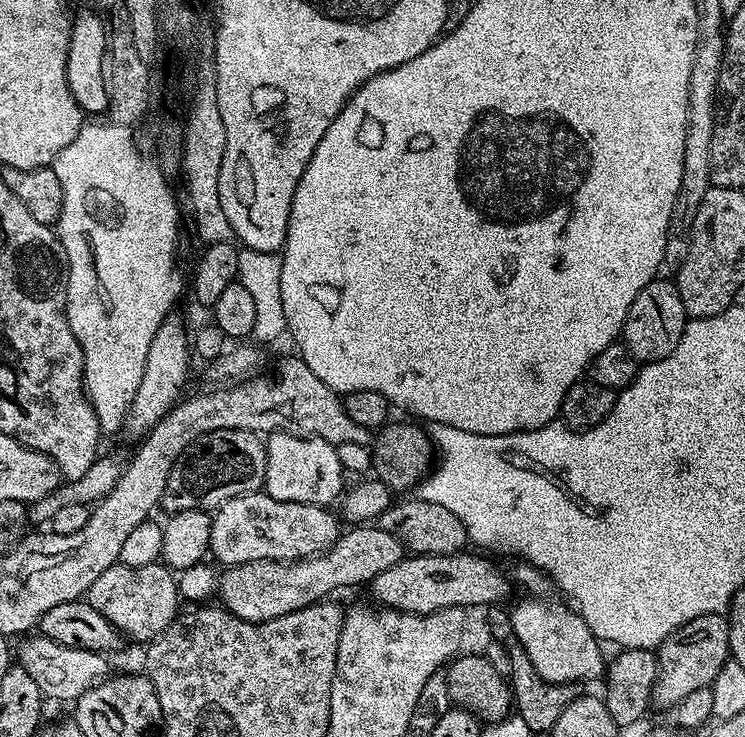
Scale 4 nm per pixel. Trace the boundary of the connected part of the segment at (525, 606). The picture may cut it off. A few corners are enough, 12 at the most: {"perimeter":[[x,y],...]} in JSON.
{"perimeter":[[517,565],[532,596],[510,608],[512,632],[551,684],[599,681],[606,655],[540,569]]}

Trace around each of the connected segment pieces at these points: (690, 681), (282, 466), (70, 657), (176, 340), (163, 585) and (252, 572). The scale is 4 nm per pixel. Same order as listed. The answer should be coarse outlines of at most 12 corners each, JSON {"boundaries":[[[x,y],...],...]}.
{"boundaries":[[[702,614],[656,652],[652,704],[711,688],[729,658],[727,615]],[[267,437],[263,491],[332,506],[345,491],[336,445]],[[29,635],[15,659],[41,697],[75,702],[109,679],[103,651]],[[158,326],[123,427],[143,437],[177,403],[190,332]],[[117,562],[86,600],[121,637],[151,642],[182,604],[173,569]],[[352,526],[319,556],[225,567],[219,603],[250,626],[367,585],[406,555]]]}

